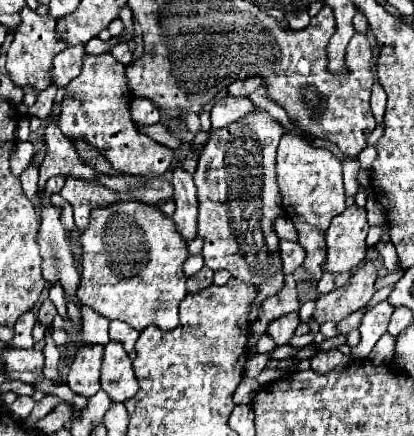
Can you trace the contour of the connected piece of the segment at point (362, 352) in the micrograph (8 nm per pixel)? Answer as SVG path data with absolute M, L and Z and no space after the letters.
M382 301L364 313L362 323L360 323L362 339L356 347L352 347L352 351L350 351L352 359L366 359L370 355L372 347L376 345L376 341L382 337L382 333L388 327L392 311L394 311L394 307L388 301Z

